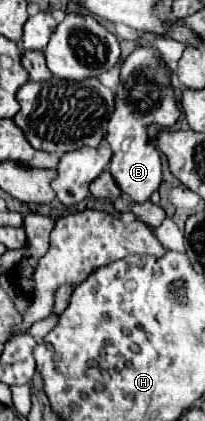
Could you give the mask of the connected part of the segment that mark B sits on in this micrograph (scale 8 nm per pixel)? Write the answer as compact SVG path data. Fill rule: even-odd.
M136 47L120 67L120 85L116 111L108 123L106 139L112 147L110 173L120 191L134 203L144 203L158 189L162 181L162 161L156 147L148 147L146 125L156 123L160 127L172 127L180 109L176 105L176 91L170 83L170 73L156 49Z

